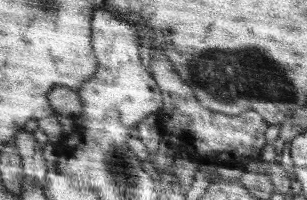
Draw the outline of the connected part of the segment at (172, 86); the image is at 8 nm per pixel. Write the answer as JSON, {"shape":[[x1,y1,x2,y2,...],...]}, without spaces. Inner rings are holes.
{"shape":[[161,52,151,53,152,62,149,71,157,80,158,88,163,93,163,106,158,113,158,124,162,128,163,142,167,144,171,153,175,150,187,152,193,160,203,164,221,166,244,166,259,160,261,152,269,148,269,124,259,112,249,110,240,115,213,112,200,103,193,92,193,88,183,82,171,66,171,60,165,58],[187,142,201,142,201,144,187,144]]}

